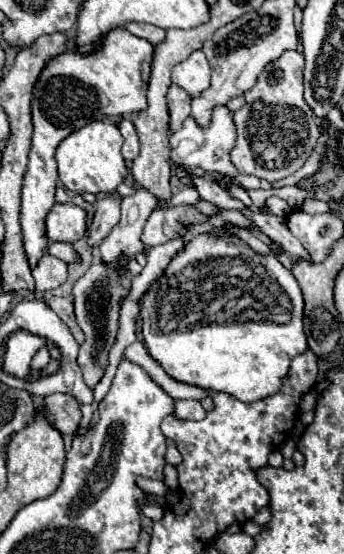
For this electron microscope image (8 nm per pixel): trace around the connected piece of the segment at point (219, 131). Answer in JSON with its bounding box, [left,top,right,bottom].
[170,118,238,176]

